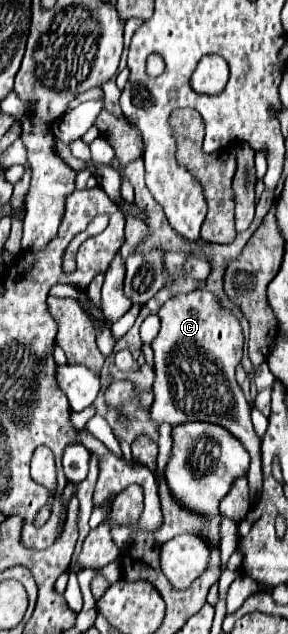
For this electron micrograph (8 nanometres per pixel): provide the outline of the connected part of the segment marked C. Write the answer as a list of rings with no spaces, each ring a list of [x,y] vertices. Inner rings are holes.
[[[194,289],[186,295],[178,295],[168,299],[162,309],[158,311],[160,321],[162,321],[162,329],[158,333],[158,337],[152,341],[152,349],[154,349],[154,401],[152,401],[152,413],[148,411],[148,415],[152,417],[152,421],[156,425],[160,423],[170,423],[170,425],[180,425],[186,421],[208,421],[208,423],[218,423],[222,427],[226,427],[230,433],[234,433],[234,437],[238,437],[244,447],[248,449],[252,463],[250,463],[250,471],[248,471],[248,483],[250,483],[250,499],[252,503],[258,501],[260,491],[262,491],[262,467],[260,467],[260,439],[254,433],[252,421],[250,421],[250,405],[248,401],[244,401],[244,393],[240,389],[240,385],[236,383],[234,371],[240,365],[242,359],[242,347],[244,347],[244,337],[238,325],[238,319],[224,311],[218,303],[218,299],[204,289]]]

